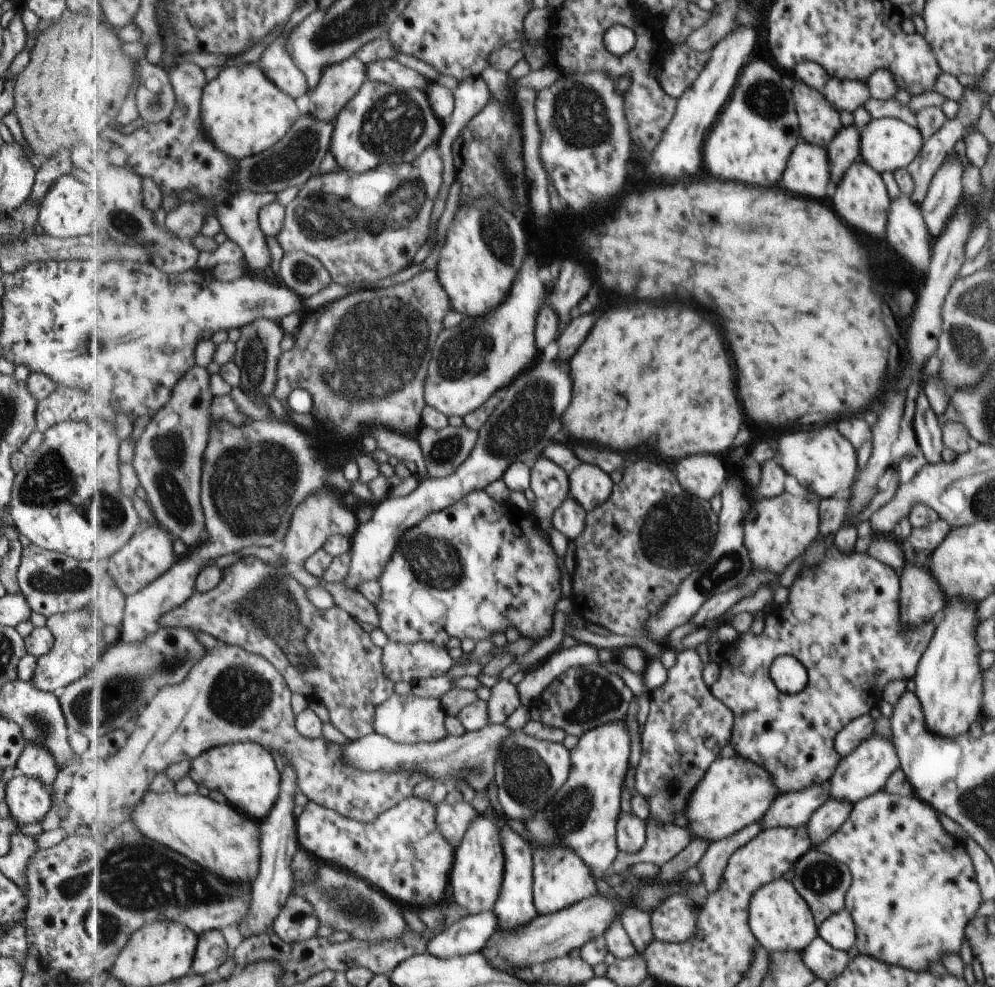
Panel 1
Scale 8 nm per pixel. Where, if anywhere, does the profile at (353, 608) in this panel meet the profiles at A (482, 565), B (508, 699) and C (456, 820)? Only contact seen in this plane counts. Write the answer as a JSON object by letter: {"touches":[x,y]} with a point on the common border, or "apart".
{"A":{"touches":[379,614]},"B":"apart","C":"apart"}

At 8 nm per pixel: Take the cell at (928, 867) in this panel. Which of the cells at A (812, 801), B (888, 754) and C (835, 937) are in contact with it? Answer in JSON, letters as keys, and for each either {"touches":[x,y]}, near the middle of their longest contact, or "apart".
{"A":"apart","B":{"touches":[867,796]},"C":{"touches":[852,923]}}

